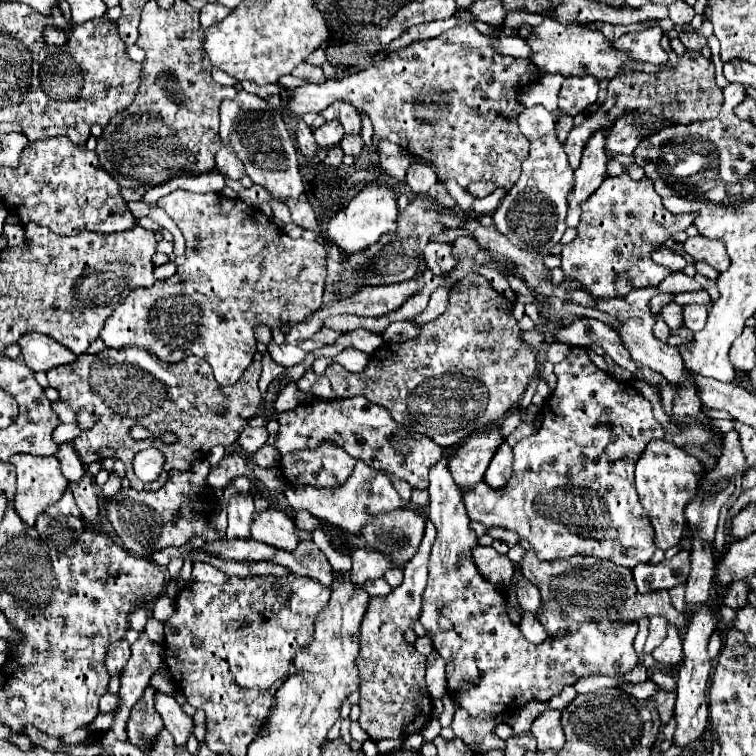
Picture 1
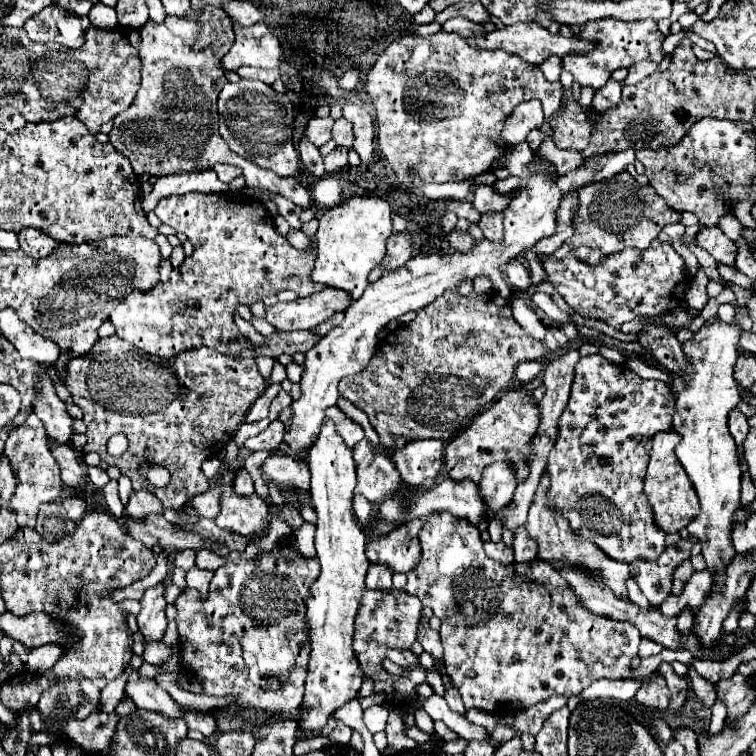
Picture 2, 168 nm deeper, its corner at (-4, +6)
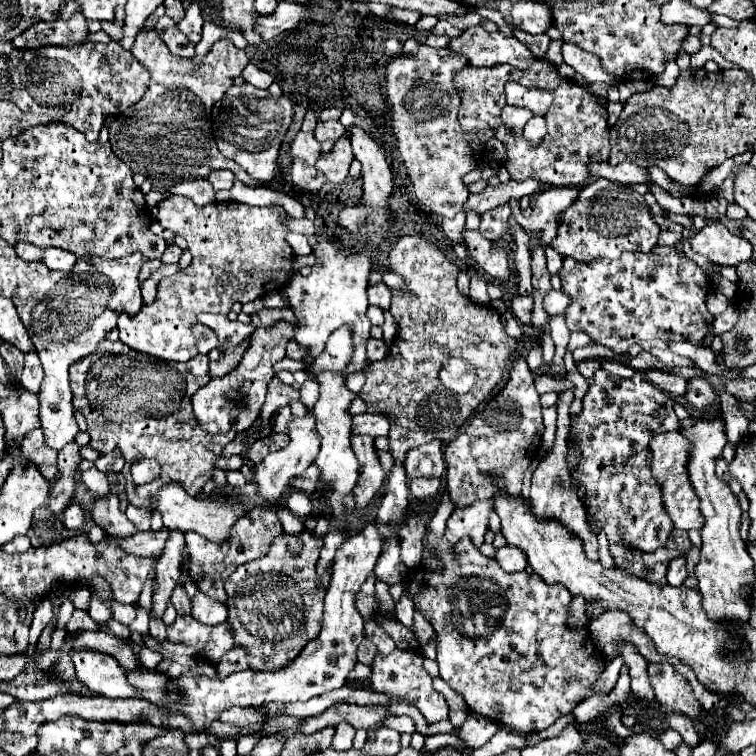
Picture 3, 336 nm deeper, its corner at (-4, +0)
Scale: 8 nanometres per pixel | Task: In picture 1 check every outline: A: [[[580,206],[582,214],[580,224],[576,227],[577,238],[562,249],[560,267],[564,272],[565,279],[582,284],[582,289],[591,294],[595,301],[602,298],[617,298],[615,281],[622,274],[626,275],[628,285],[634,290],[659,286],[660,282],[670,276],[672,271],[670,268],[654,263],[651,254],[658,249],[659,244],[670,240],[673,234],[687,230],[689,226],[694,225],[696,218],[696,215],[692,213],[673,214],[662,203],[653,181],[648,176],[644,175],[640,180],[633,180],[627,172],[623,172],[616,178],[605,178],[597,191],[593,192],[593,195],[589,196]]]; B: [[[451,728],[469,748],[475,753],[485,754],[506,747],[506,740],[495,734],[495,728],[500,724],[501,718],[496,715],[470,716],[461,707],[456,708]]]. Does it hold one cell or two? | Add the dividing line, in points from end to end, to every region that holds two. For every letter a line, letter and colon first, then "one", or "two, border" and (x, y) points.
A: one
B: one

